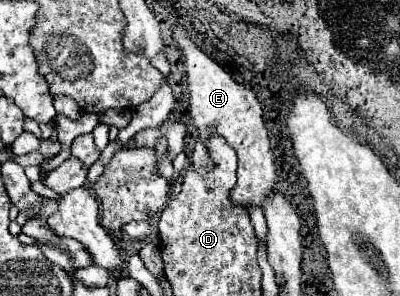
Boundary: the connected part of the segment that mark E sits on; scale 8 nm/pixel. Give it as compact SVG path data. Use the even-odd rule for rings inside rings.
M177 25L173 27L173 39L179 45L185 57L185 71L187 71L187 85L191 93L191 107L189 113L203 133L213 121L217 123L215 133L223 135L227 143L237 151L239 169L237 169L237 185L231 191L231 201L237 205L259 205L263 199L275 189L275 163L273 151L269 147L269 135L263 123L261 105L255 93L241 83L237 83L223 67L219 67L209 55L199 51L193 41L189 41L187 33Z

